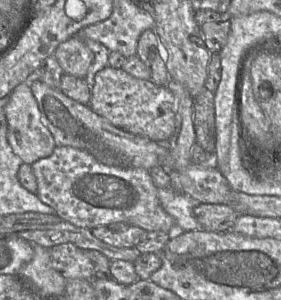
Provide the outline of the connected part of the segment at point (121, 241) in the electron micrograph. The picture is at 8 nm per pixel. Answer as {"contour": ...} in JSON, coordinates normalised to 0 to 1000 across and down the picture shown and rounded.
{"contour":[[[406,740],[324,763],[352,800],[420,827],[477,827],[527,770],[441,740]]]}

